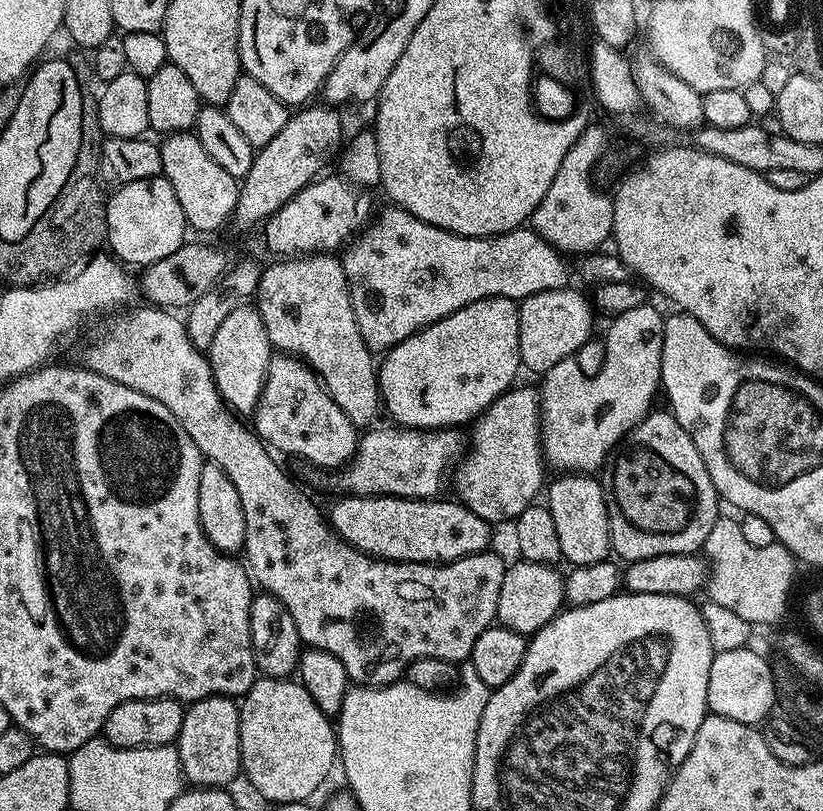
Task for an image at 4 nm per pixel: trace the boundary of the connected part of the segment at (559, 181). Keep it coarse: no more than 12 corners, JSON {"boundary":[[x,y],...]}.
{"boundary":[[589,123],[531,228],[559,252],[609,243],[612,196],[594,179],[610,137]]}

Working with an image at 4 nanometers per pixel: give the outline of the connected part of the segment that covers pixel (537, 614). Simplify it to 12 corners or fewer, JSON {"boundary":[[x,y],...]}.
{"boundary":[[559,567],[504,569],[495,623],[531,637],[565,607]]}

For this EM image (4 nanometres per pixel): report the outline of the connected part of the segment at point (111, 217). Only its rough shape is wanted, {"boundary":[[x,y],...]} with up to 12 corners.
{"boundary":[[164,175],[107,197],[106,244],[147,266],[186,243],[182,206]]}

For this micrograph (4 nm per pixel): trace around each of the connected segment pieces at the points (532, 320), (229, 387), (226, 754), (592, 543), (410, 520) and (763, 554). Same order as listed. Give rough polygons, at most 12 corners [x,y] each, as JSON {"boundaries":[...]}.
{"boundaries":[[[575,287],[519,301],[520,362],[537,374],[593,339]],[[255,307],[230,310],[206,355],[236,414],[255,413],[274,355]],[[207,696],[184,709],[178,741],[189,785],[241,775],[240,704]],[[560,474],[547,485],[561,557],[609,559],[603,483]],[[345,495],[326,512],[352,548],[402,564],[489,551],[459,499]],[[721,514],[706,534],[707,599],[753,626],[787,614],[798,564],[750,546]]]}

